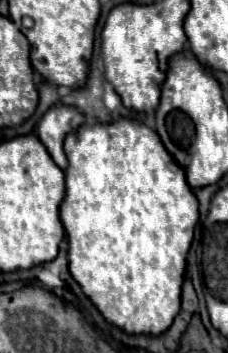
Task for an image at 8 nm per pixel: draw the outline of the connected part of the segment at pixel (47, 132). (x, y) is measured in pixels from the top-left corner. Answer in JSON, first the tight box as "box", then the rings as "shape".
{"box":[37,103,83,169],"shape":[[[57,103],[41,117],[37,125],[37,137],[47,147],[49,155],[61,169],[67,167],[67,157],[63,151],[65,135],[75,131],[81,123],[83,123],[83,113],[77,107]]]}

